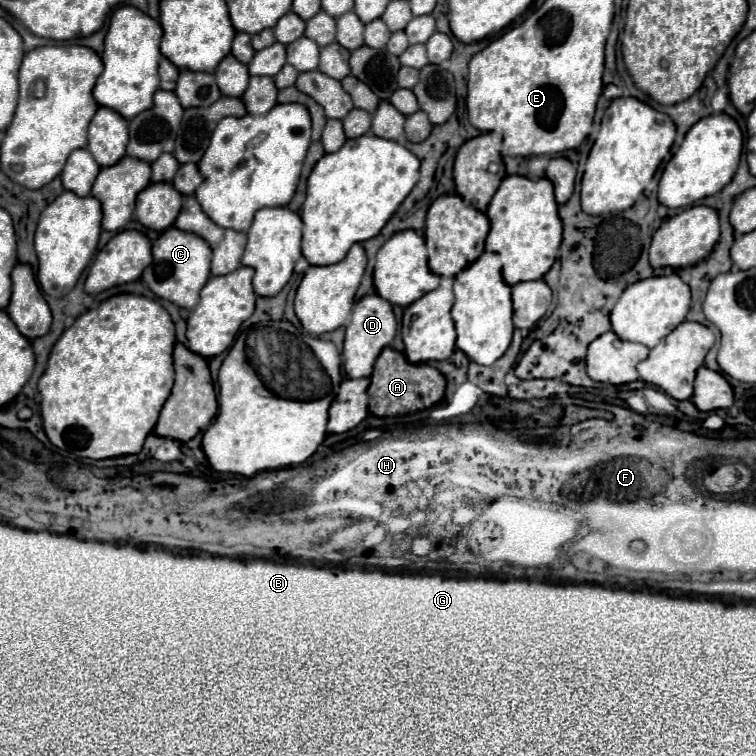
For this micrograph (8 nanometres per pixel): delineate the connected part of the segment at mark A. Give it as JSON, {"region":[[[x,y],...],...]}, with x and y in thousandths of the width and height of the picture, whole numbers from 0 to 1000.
{"region":[[[511,459],[497,475],[495,493],[489,496],[489,512],[487,512],[489,546],[500,552],[521,552],[521,549],[537,549],[556,541],[566,541],[579,530],[585,530],[587,512],[590,512],[590,501],[579,488],[569,483],[540,480],[540,475],[529,464]]]}

